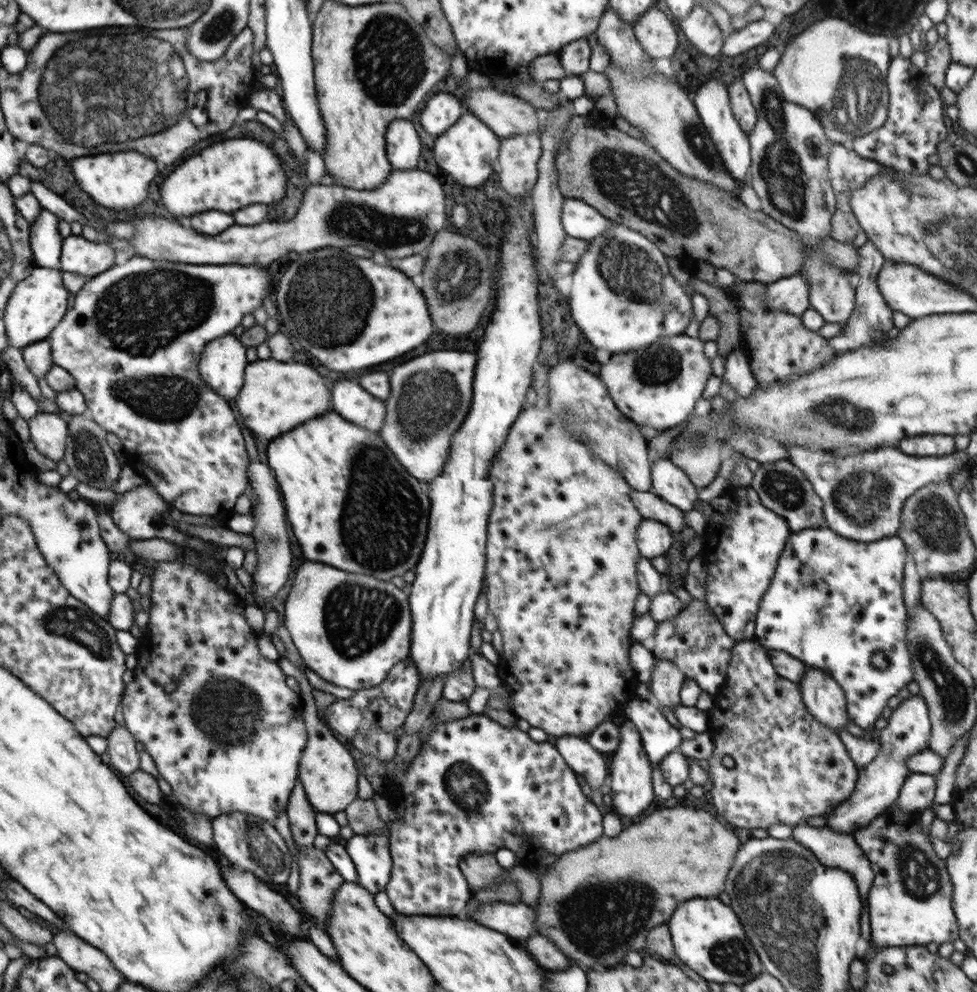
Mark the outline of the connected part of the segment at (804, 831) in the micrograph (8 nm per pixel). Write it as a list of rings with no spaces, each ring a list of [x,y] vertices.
[[[807,824],[796,825],[793,828],[791,838],[796,839],[799,843],[806,845],[816,856],[816,859],[822,866],[826,868],[838,868],[848,872],[854,877],[860,893],[860,901],[862,902],[862,912],[860,912],[860,936],[866,941],[870,941],[872,937],[872,928],[869,914],[868,893],[873,885],[874,872],[870,866],[867,856],[861,849],[861,846],[855,841],[852,834],[842,834],[828,827],[810,827]]]

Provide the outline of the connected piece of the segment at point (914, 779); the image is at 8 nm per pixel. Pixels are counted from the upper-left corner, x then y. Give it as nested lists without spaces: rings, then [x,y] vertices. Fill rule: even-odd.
[[[911,773],[906,777],[895,804],[902,808],[901,810],[921,812],[929,809],[934,803],[935,791],[936,777],[930,774]]]

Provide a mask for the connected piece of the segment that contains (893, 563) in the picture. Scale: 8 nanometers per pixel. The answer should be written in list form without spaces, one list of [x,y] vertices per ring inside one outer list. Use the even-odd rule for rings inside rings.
[[[827,527],[806,529],[798,533],[792,533],[781,552],[774,578],[761,598],[755,620],[754,639],[760,642],[762,646],[768,650],[772,649],[788,653],[790,656],[800,659],[808,666],[826,671],[842,687],[842,690],[845,692],[849,720],[864,731],[876,730],[874,723],[881,717],[882,710],[884,710],[888,700],[892,696],[896,696],[899,689],[904,688],[909,682],[913,681],[913,659],[911,658],[906,638],[908,610],[903,599],[903,578],[907,553],[904,541],[898,535],[881,538],[874,542],[856,542],[849,538],[838,536],[838,534]],[[876,652],[884,653],[889,664],[888,669],[878,669],[872,663],[872,656]]]

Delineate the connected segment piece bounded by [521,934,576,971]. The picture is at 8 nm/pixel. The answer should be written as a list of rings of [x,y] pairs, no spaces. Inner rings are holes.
[[[532,934],[521,941],[526,950],[529,951],[530,956],[542,967],[556,971],[561,971],[576,964],[574,960],[566,956],[566,954],[556,950],[556,946],[540,936],[540,934]]]

